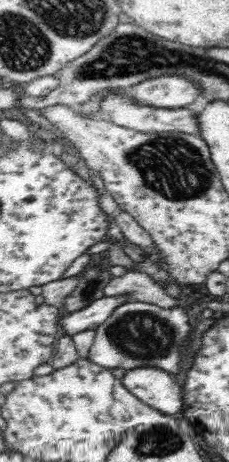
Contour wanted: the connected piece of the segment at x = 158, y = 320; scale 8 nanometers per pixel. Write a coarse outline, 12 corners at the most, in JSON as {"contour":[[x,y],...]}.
{"contour":[[134,302],[95,331],[104,369],[180,372],[187,308]]}

